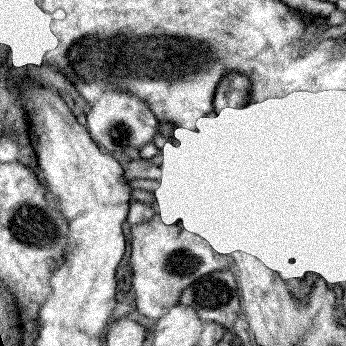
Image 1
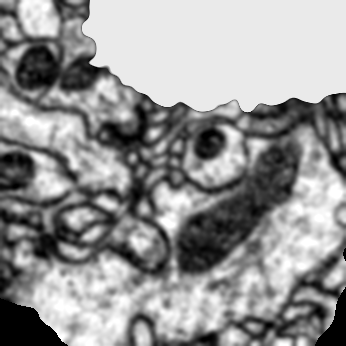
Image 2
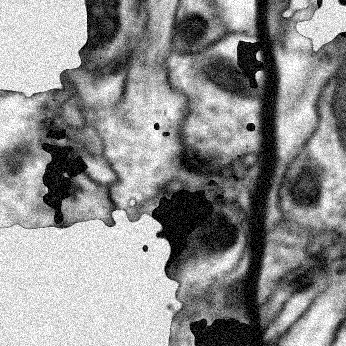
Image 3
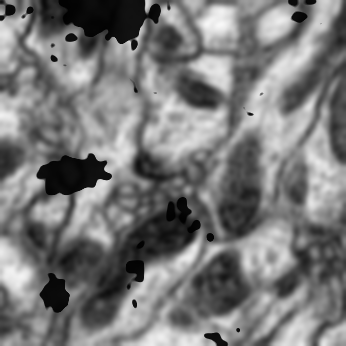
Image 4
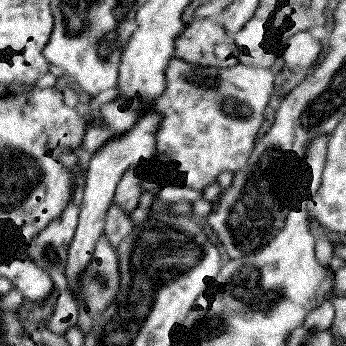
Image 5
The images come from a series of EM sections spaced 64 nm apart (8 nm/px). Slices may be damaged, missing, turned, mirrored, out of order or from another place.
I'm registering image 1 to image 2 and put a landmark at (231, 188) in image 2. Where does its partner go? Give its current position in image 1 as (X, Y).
(125, 84)

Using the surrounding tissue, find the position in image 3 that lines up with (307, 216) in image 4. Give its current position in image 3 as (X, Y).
(324, 219)

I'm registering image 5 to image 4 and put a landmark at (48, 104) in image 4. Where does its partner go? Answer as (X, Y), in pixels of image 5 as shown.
(63, 111)

